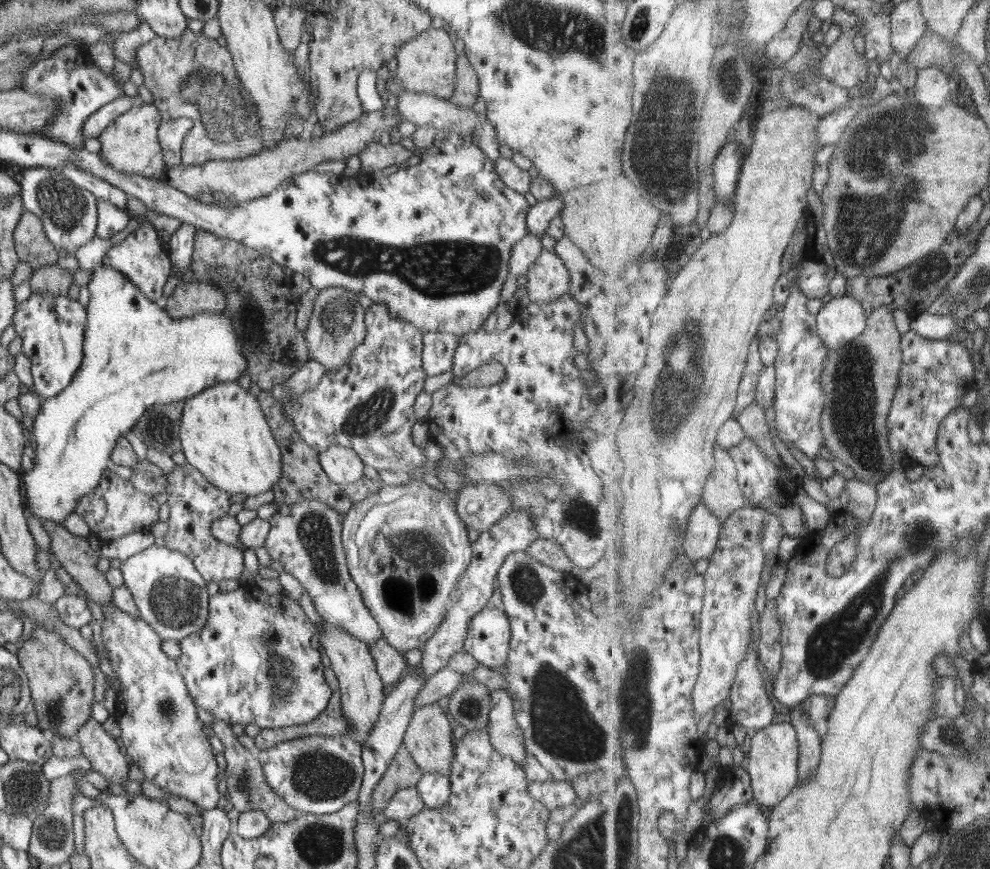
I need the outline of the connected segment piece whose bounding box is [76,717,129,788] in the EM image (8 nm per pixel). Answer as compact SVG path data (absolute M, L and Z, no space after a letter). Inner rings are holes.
M90 717L78 729L76 739L90 768L123 788L122 781L128 778L129 758L120 752L115 738L104 730L102 723Z

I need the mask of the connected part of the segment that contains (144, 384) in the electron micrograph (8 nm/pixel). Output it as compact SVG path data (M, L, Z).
M100 264L94 268L92 280L88 283L88 290L90 292L90 299L87 306L82 365L78 372L76 372L76 375L74 375L74 379L72 379L70 385L64 388L62 393L56 395L56 397L43 400L42 407L40 407L36 419L34 419L34 436L37 442L37 455L34 459L34 468L22 478L22 484L24 484L24 488L26 489L27 498L24 506L27 503L30 507L30 512L38 516L42 522L52 520L63 524L64 519L70 513L75 512L77 500L94 490L100 484L104 471L110 468L112 464L111 452L115 447L116 441L123 434L126 434L128 430L134 429L136 422L144 416L146 410L150 410L156 404L168 405L172 404L172 402L185 401L190 396L196 396L196 394L204 392L204 389L212 388L216 384L224 384L224 382L237 383L238 378L244 375L246 371L248 372L248 361L242 355L242 348L236 343L237 338L234 336L232 323L223 313L210 314L208 312L200 312L197 315L182 319L172 318L165 311L162 302L148 300L148 297L133 282L130 282L129 278L126 278L124 274L110 265Z

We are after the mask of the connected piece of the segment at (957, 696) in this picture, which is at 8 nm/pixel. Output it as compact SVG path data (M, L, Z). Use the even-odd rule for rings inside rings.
M943 677L939 688L938 717L956 718L964 715L968 706L968 692L958 677Z

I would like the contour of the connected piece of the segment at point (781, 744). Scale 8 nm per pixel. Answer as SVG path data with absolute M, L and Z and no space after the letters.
M794 723L771 724L757 732L750 750L749 771L753 776L755 796L760 804L775 807L784 802L802 782L802 742Z

